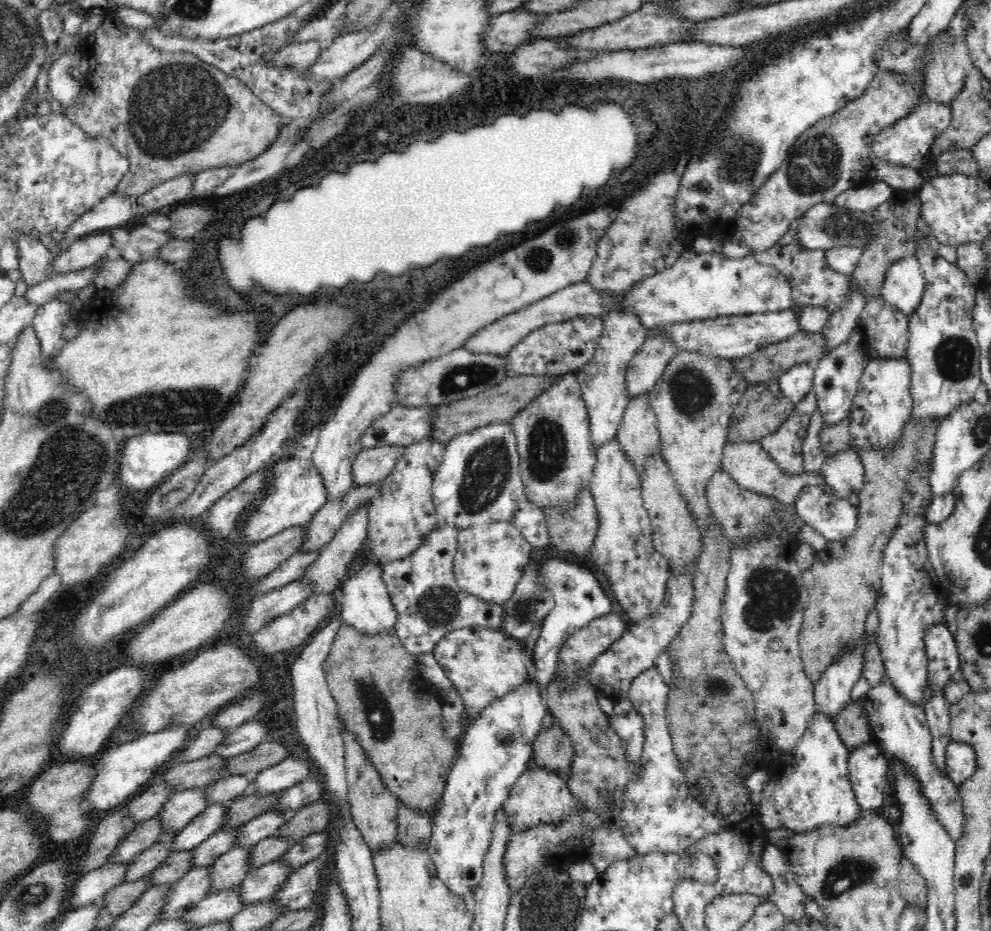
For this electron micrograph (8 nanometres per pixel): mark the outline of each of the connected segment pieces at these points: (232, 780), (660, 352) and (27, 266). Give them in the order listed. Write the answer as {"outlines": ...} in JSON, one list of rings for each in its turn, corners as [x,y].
{"outlines":[[[[230,775],[221,781],[214,781],[205,787],[205,796],[208,804],[229,802],[231,799],[244,796],[246,793],[255,792],[251,783],[252,775]]],[[[648,333],[626,370],[626,389],[630,400],[655,387],[666,370],[667,362],[677,351],[670,337],[660,333]]],[[[22,233],[15,243],[19,248],[19,270],[28,287],[37,285],[51,276],[51,260],[54,253],[40,240],[28,233]]]]}

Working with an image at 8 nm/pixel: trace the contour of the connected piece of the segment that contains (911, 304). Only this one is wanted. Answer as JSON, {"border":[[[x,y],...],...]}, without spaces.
{"border":[[[915,255],[907,256],[888,268],[881,296],[886,304],[910,316],[920,304],[925,284],[919,260]]]}

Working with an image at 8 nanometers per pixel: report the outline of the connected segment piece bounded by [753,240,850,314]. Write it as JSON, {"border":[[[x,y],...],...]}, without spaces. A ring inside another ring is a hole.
{"border":[[[794,240],[785,246],[776,244],[768,250],[756,252],[753,257],[759,263],[772,265],[780,270],[788,279],[788,282],[791,283],[792,300],[798,306],[816,305],[824,307],[824,310],[828,310],[832,314],[843,305],[849,293],[850,276],[840,274],[828,266],[824,249],[810,250]]]}

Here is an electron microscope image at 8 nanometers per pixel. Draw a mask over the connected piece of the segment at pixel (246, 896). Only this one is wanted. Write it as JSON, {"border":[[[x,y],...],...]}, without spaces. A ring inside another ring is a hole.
{"border":[[[281,860],[270,862],[257,869],[248,869],[246,878],[238,884],[242,907],[268,902],[293,870],[294,868],[287,866]]]}

